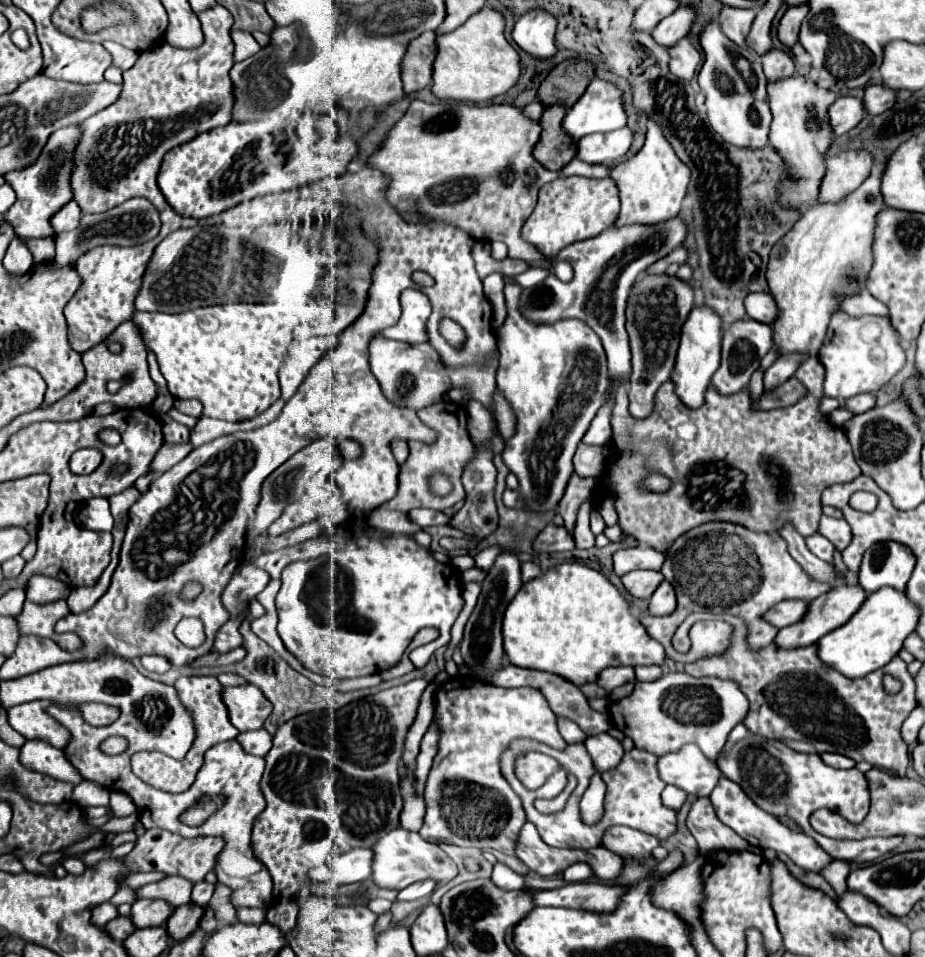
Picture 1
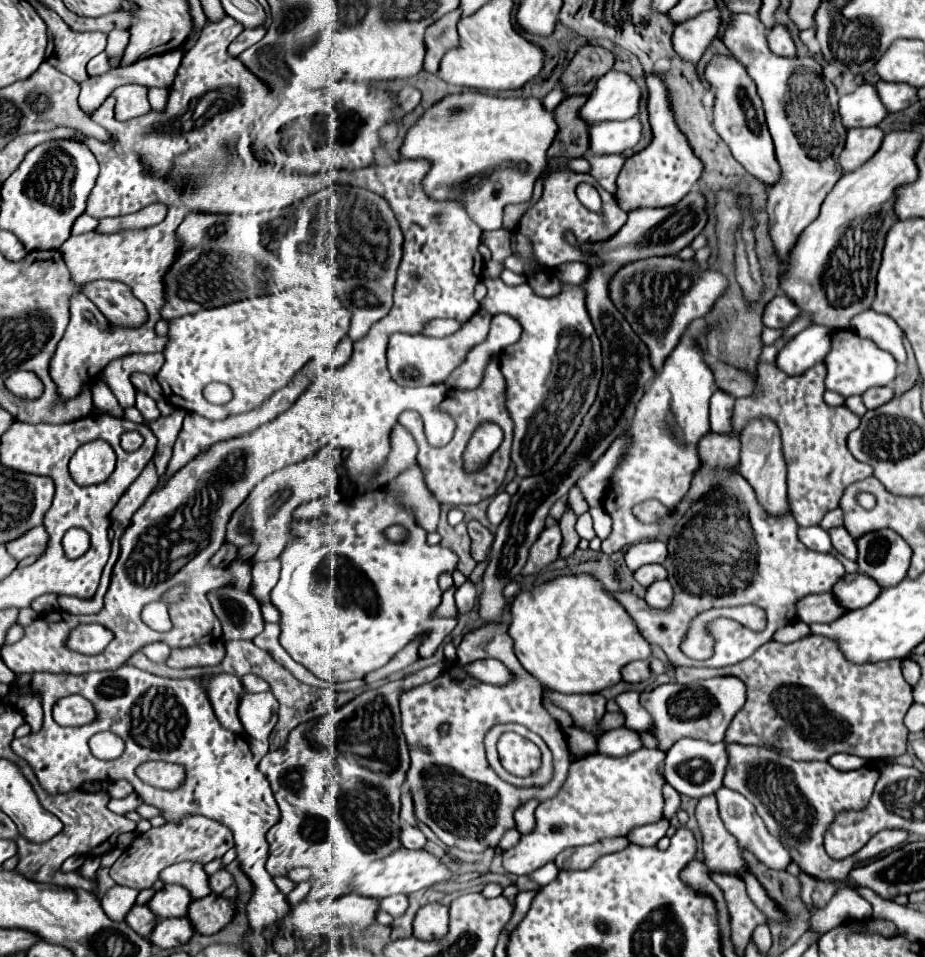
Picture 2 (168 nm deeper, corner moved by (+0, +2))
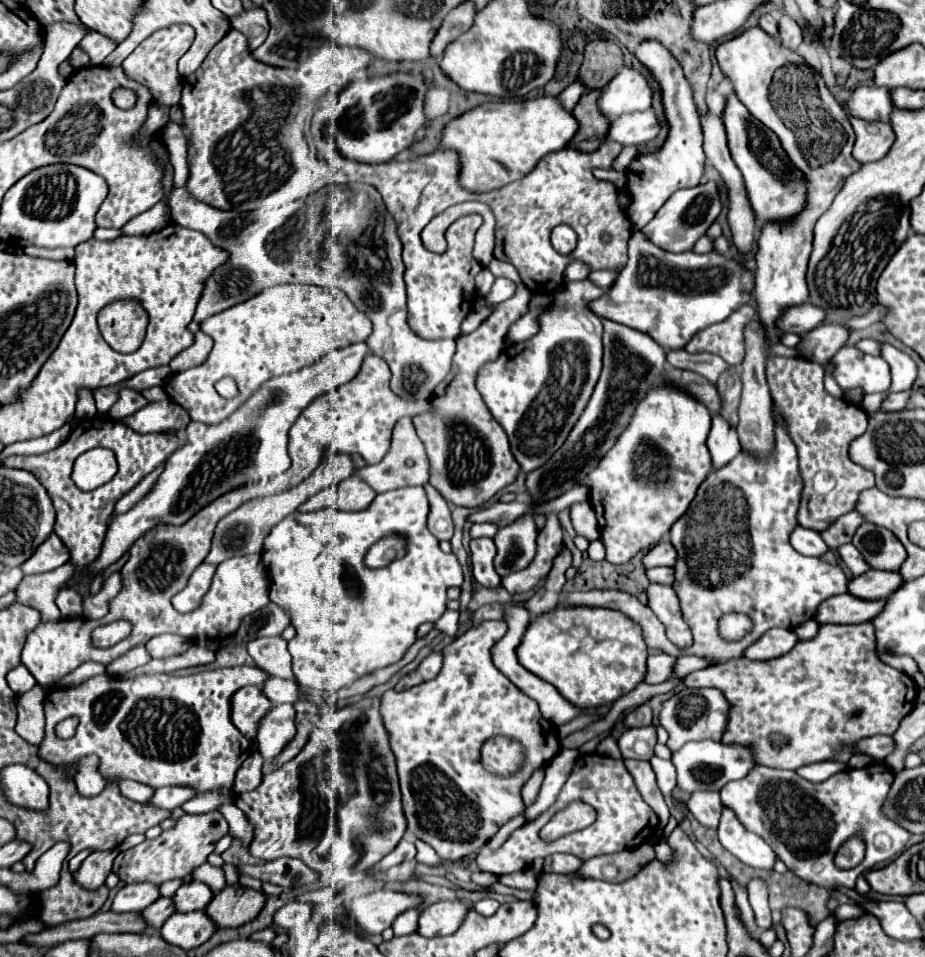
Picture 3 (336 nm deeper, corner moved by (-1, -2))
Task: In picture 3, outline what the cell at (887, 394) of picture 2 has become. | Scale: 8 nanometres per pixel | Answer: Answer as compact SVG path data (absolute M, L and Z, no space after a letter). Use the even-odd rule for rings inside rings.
M891 392L891 394L887 394L887 398L883 400L881 410L885 410L885 412L891 412L891 410L903 410L907 398L909 398L909 392Z

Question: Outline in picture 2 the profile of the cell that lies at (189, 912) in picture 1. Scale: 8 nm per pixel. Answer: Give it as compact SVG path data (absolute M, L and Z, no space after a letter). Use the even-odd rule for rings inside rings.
M210 894L206 898L194 900L188 910L188 918L196 932L216 934L234 918L234 900L222 894Z

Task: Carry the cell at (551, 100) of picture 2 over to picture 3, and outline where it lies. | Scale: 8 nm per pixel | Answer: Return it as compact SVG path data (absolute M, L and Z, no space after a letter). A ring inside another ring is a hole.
M577 80L571 86L567 86L557 98L559 98L559 102L563 102L563 108L567 108L567 112L571 112L575 108L575 104L579 102L579 98L583 96L583 92L585 92L585 86Z

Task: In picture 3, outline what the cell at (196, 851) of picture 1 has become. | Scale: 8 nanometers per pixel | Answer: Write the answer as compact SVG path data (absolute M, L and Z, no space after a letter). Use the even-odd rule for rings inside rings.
M219 812L207 814L183 814L173 828L163 830L157 838L145 840L139 846L121 852L113 862L113 874L119 876L121 882L151 882L163 884L167 880L185 878L193 868L207 862L207 856L215 852L217 840L221 840L229 832L227 820Z

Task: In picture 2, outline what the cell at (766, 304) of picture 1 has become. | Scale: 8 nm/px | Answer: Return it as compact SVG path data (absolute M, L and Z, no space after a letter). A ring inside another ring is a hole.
M780 294L766 304L762 322L766 328L786 328L798 316L800 316L800 308L788 296Z

